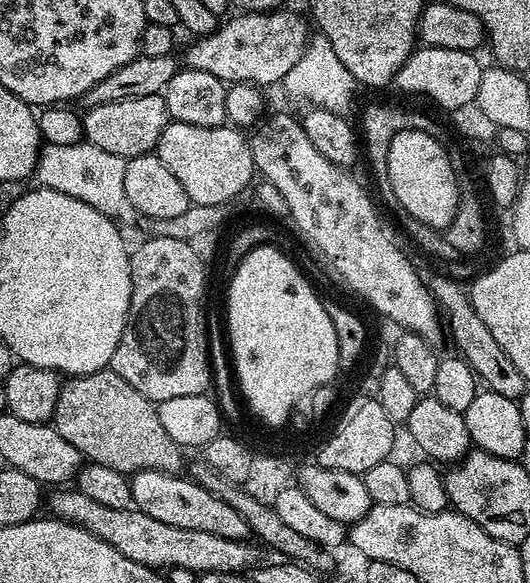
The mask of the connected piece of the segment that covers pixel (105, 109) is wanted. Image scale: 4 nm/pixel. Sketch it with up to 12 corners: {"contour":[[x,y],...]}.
{"contour":[[161,94],[89,106],[84,141],[126,160],[171,121]]}

